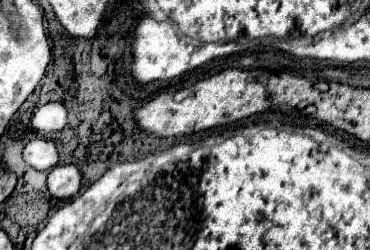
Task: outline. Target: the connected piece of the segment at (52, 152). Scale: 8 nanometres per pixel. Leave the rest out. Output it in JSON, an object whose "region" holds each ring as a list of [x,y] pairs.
{"region":[[[45,138],[31,140],[23,150],[23,158],[35,170],[51,170],[59,164],[59,152],[55,144]]]}

